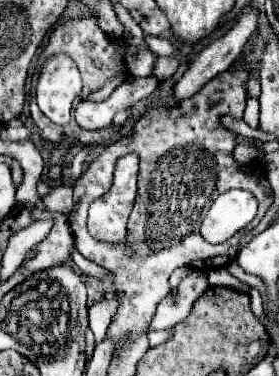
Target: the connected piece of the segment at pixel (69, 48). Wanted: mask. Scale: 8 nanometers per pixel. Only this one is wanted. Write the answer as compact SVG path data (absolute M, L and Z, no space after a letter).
M94 16L90 18L80 18L80 20L62 20L50 34L44 50L40 52L40 58L48 58L52 54L66 54L70 56L78 70L82 72L82 82L84 82L84 88L82 88L82 98L86 100L92 92L100 90L104 86L106 80L112 80L116 76L124 76L128 74L126 72L126 62L124 58L118 54L118 46L122 42L118 40L112 40L100 26L98 26L98 20Z

